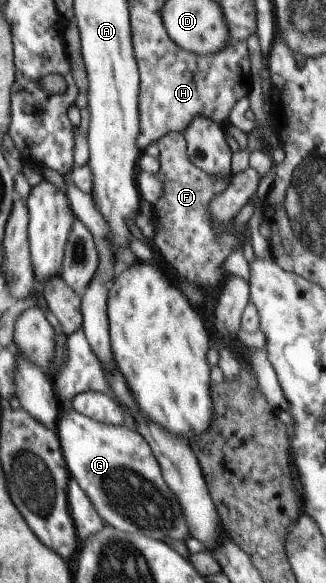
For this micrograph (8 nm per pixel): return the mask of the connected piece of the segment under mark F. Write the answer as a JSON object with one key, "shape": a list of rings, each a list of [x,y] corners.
{"shape":[[[181,132],[165,134],[155,144],[160,149],[160,168],[156,176],[162,181],[164,190],[162,197],[149,209],[156,218],[155,235],[151,240],[176,278],[184,283],[193,283],[199,289],[217,287],[227,277],[221,265],[233,249],[243,248],[243,243],[247,241],[247,230],[239,237],[235,235],[233,221],[222,232],[216,232],[210,214],[212,198],[225,191],[232,179],[229,176],[217,179],[195,167],[189,159],[187,143]]]}

